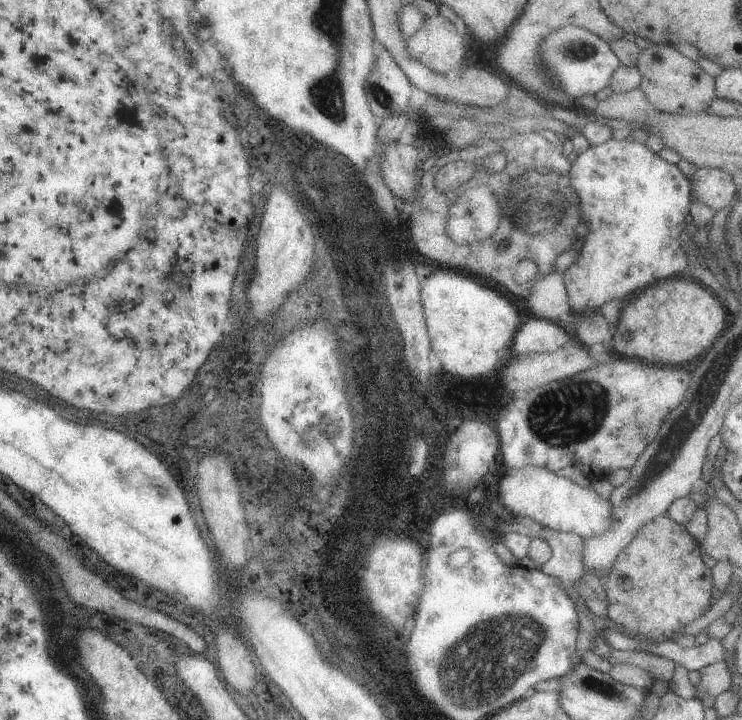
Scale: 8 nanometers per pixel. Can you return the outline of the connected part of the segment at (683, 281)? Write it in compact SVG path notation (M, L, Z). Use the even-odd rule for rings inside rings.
M681 275L671 276L662 282L645 286L644 290L639 290L622 304L620 314L622 316L618 317L618 323L613 327L612 347L628 358L644 358L654 364L690 362L700 354L704 354L706 350L710 350L712 343L718 340L726 328L726 324L724 325L726 308L724 304L720 304L716 294L698 284L696 280Z

